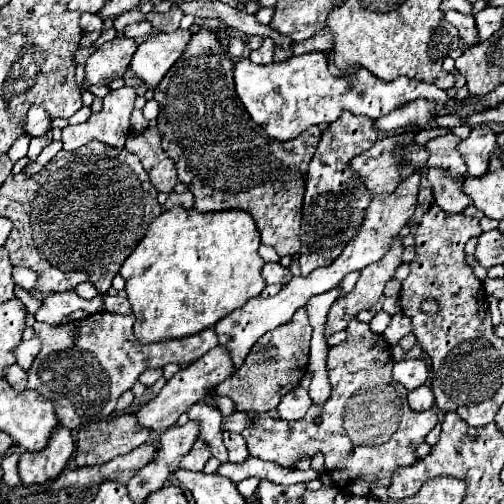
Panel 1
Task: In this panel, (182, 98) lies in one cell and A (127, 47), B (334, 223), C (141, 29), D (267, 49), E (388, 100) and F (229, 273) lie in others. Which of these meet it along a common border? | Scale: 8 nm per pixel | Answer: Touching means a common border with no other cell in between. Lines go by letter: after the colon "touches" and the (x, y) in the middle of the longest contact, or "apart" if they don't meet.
A: apart
B: touches (303, 193)
C: apart
D: apart
E: touches (255, 121)
F: touches (235, 209)

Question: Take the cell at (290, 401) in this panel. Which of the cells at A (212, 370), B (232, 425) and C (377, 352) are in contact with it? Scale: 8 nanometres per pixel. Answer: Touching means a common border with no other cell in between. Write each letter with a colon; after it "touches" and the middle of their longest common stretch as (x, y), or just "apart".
A: apart
B: apart
C: touches (297, 419)

